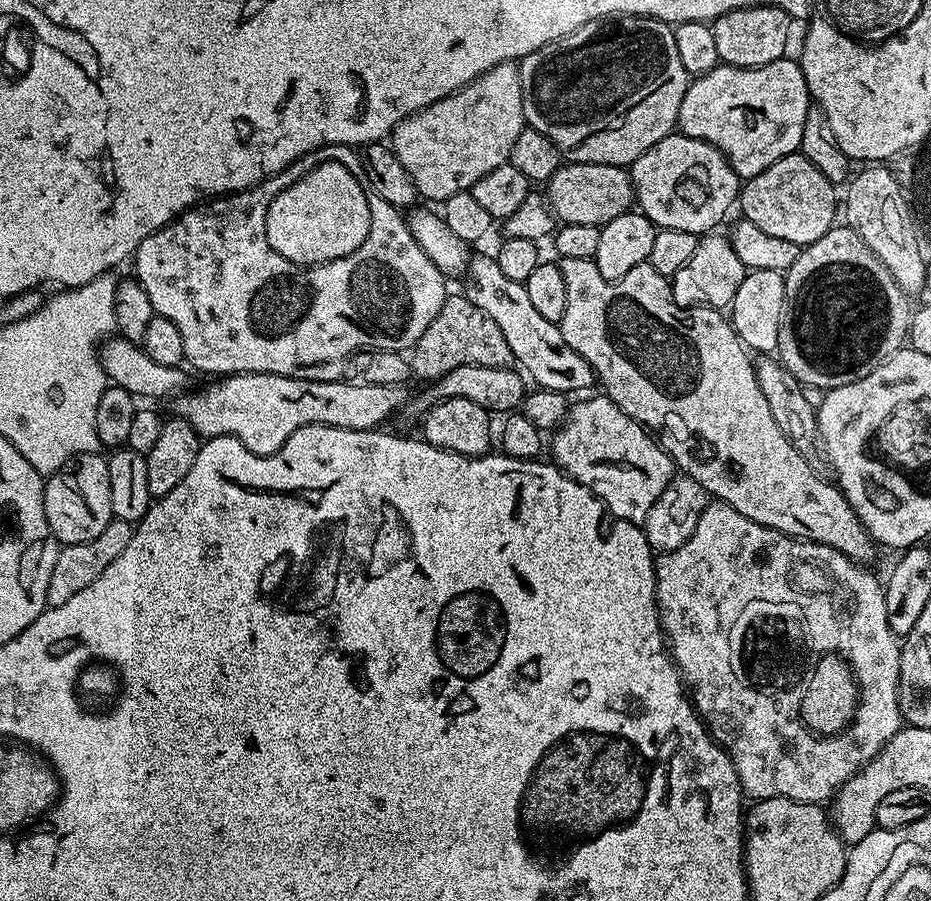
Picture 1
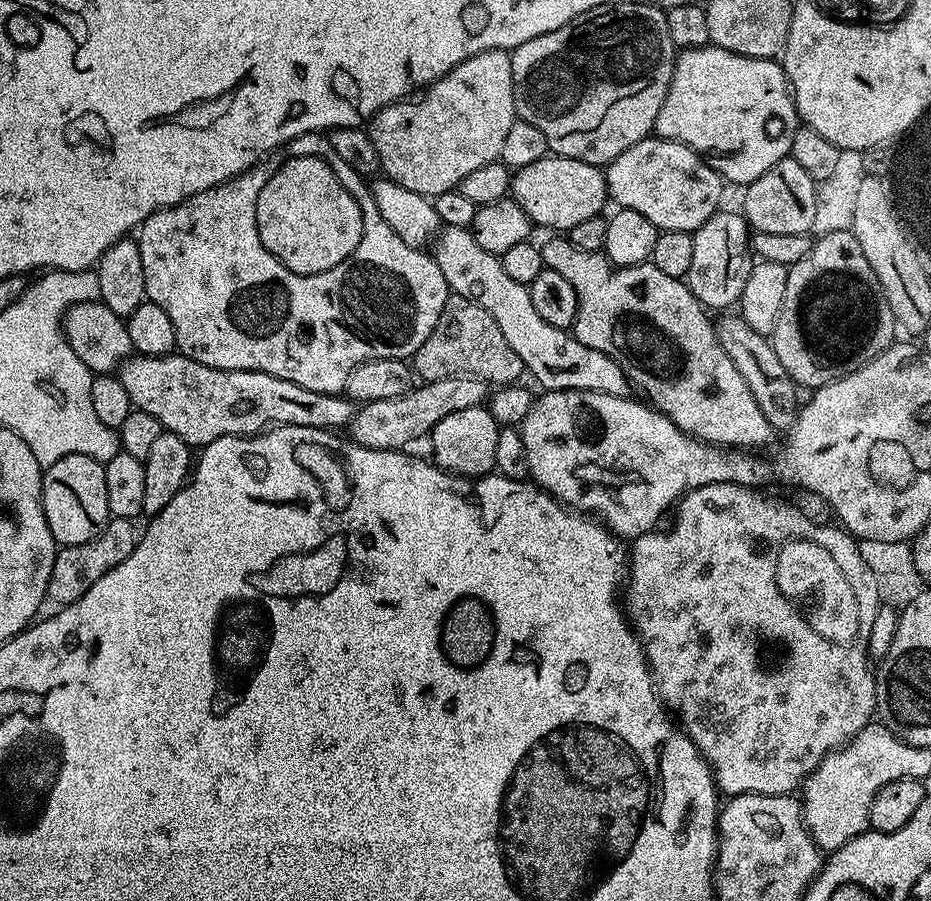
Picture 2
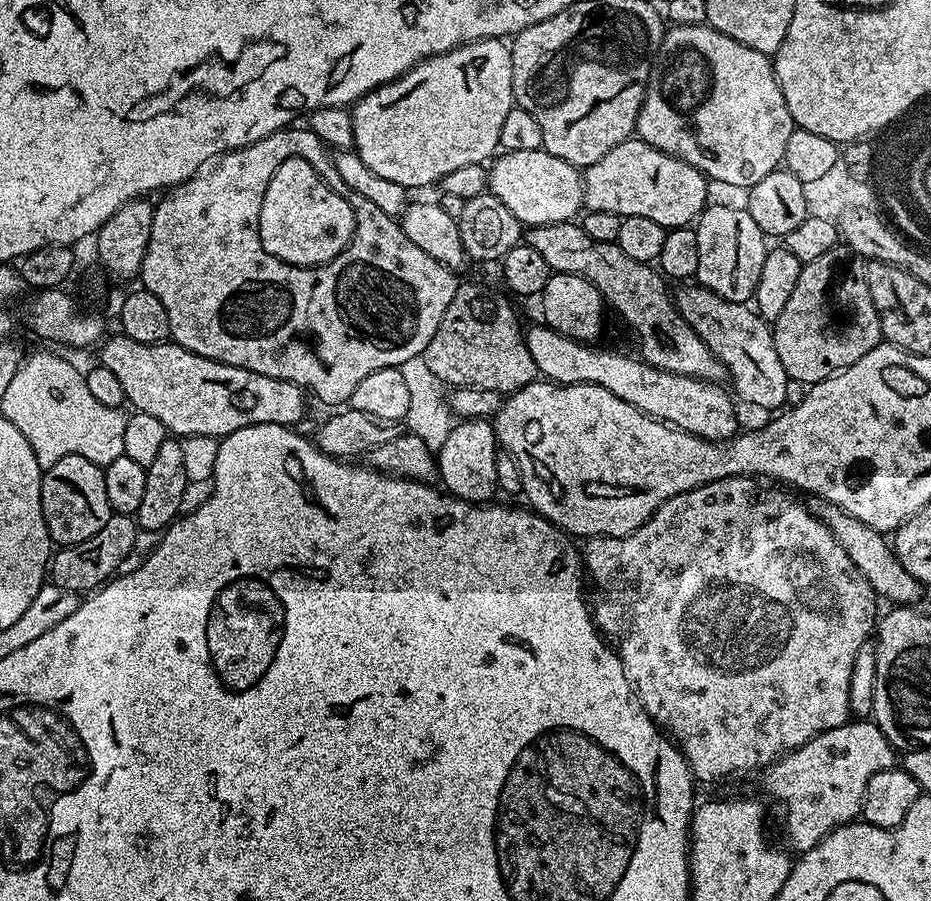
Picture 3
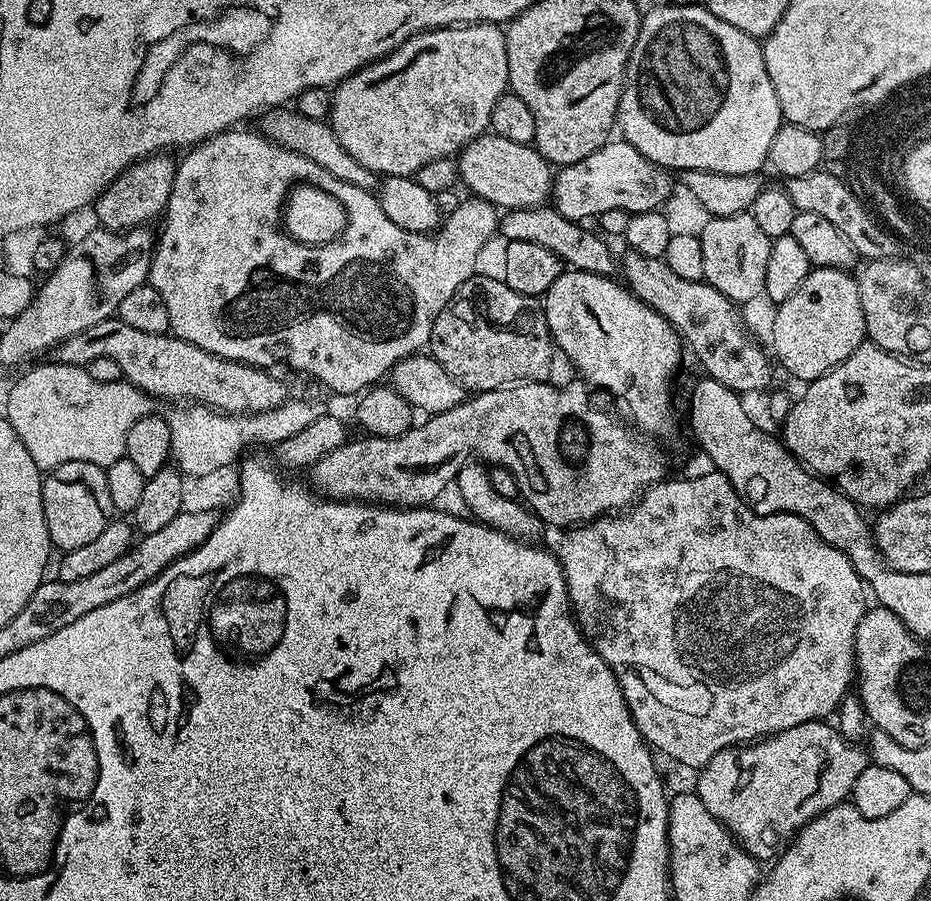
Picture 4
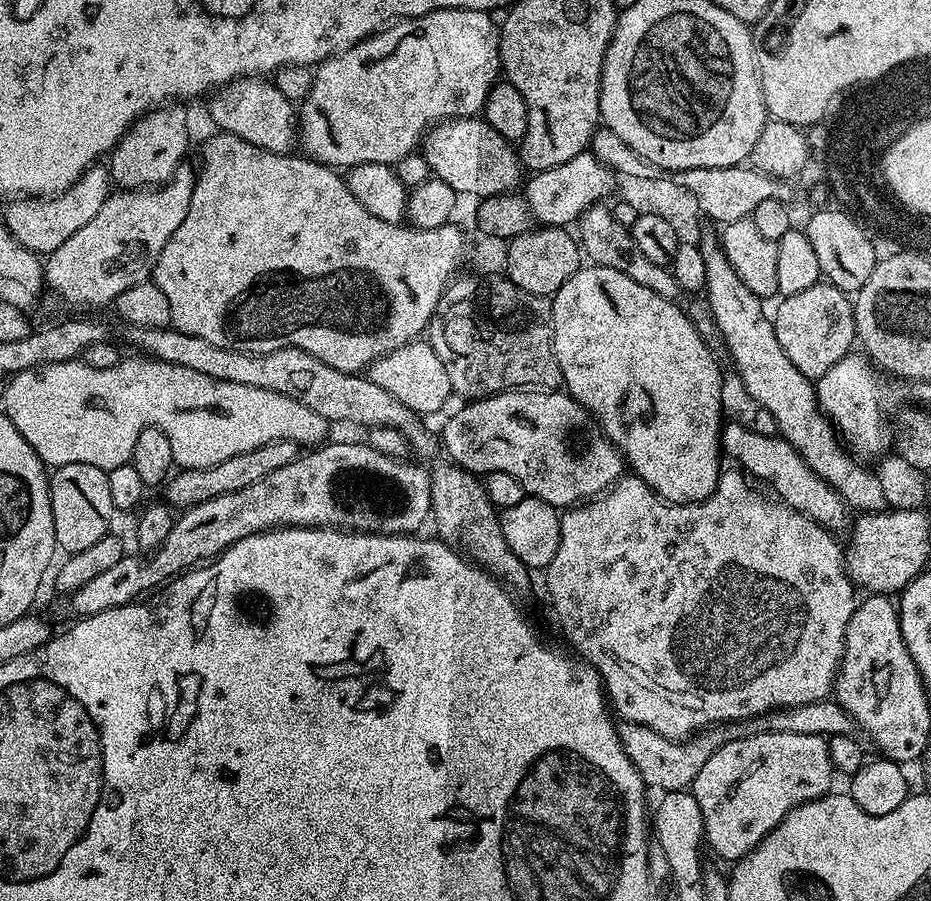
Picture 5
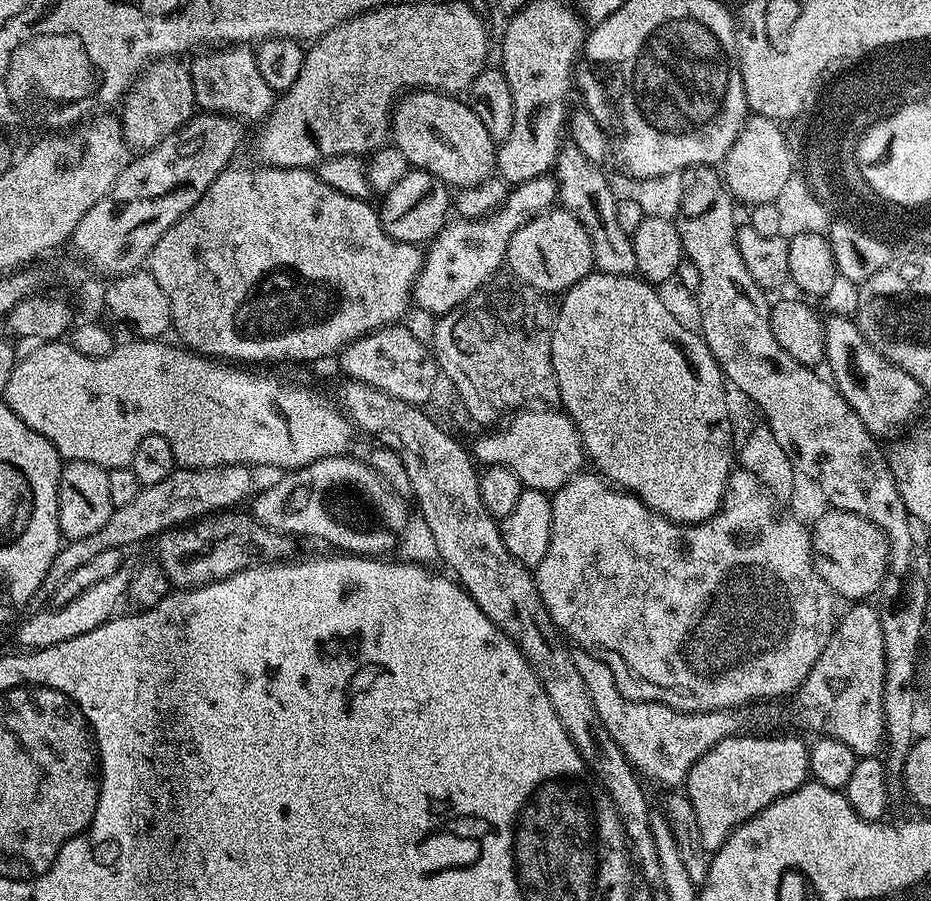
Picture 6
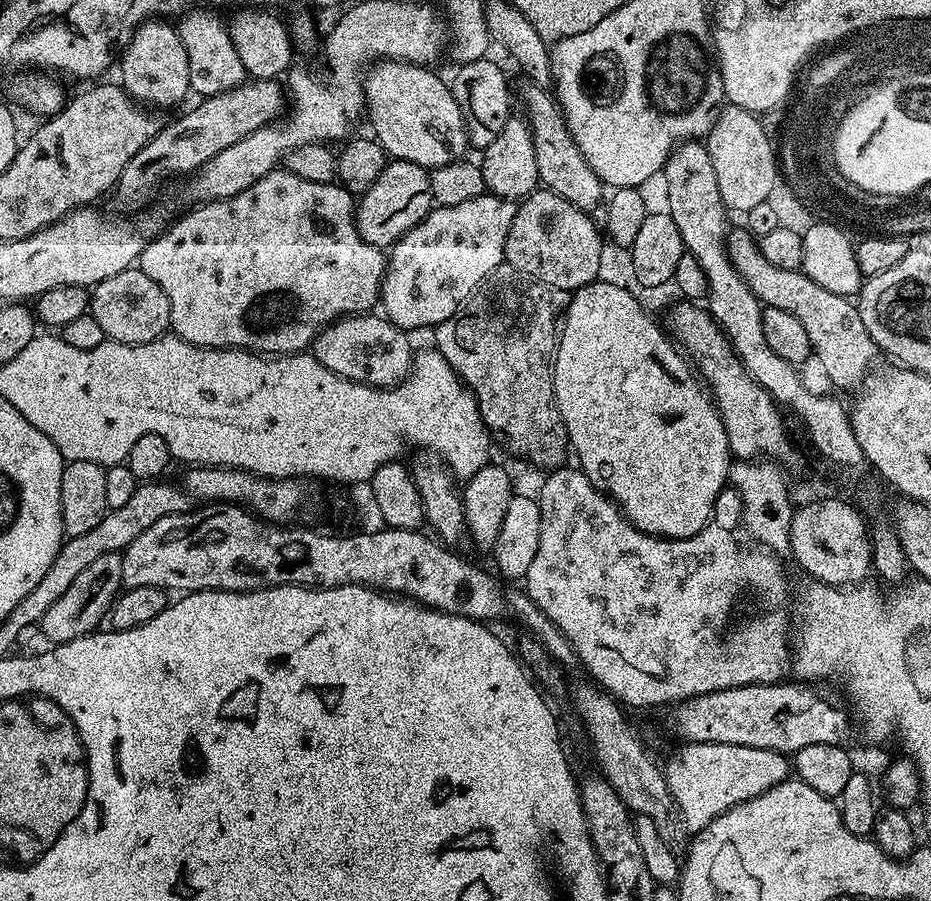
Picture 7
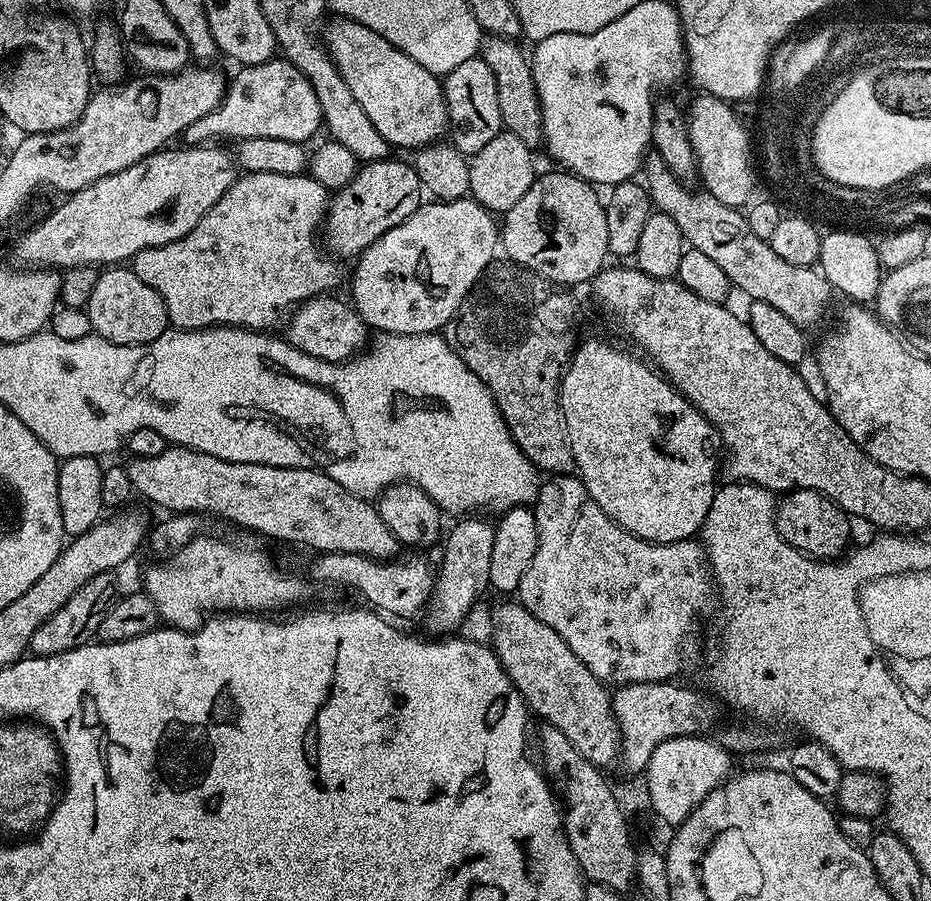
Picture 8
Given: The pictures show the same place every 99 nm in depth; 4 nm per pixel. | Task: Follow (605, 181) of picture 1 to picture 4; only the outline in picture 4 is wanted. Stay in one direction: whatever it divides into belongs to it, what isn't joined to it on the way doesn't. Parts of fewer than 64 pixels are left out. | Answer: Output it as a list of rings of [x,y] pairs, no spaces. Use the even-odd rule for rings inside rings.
[[[495,134],[472,140],[459,153],[460,180],[473,197],[496,205],[500,210],[539,208],[554,192],[554,168],[532,144],[510,142]]]

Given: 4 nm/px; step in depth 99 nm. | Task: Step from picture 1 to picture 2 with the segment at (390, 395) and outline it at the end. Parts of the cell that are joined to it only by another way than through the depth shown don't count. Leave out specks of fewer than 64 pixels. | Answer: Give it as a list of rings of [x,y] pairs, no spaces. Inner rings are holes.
[[[133,354],[120,363],[118,375],[122,386],[126,386],[126,394],[130,394],[133,409],[158,418],[163,431],[178,434],[178,438],[182,438],[190,446],[203,446],[227,436],[255,436],[281,424],[340,430],[352,420],[354,411],[353,401],[349,400],[347,395],[306,390],[306,386],[286,382],[286,378],[278,378],[265,372],[222,370],[206,366],[202,362],[194,362],[183,354],[171,356]]]

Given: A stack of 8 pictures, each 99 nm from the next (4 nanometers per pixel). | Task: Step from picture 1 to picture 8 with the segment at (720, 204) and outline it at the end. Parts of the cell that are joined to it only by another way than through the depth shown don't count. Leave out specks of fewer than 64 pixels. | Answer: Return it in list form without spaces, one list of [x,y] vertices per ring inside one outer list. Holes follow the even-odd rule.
[[[465,198],[431,203],[421,203],[406,222],[398,222],[394,230],[386,230],[378,242],[355,257],[350,303],[369,329],[377,333],[390,336],[439,333],[443,324],[451,325],[468,291],[480,281],[493,263],[495,256],[492,255],[498,252],[497,217],[479,202]]]

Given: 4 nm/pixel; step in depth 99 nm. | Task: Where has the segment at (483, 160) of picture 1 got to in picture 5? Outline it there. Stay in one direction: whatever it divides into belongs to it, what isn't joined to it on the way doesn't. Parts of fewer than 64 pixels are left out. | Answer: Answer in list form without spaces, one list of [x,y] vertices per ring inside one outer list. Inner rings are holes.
[[[461,8],[434,10],[427,12],[425,16],[413,16],[411,20],[395,21],[381,28],[379,32],[373,32],[365,40],[352,44],[344,52],[339,52],[337,56],[332,56],[330,59],[315,65],[312,85],[308,95],[304,97],[298,108],[298,140],[302,145],[303,155],[310,160],[317,160],[318,163],[326,164],[329,168],[337,170],[347,170],[362,162],[382,162],[395,166],[399,160],[406,158],[421,147],[425,132],[433,124],[438,124],[441,120],[455,120],[457,116],[479,117],[484,111],[484,103],[493,84],[497,83],[502,72],[498,24],[497,21],[492,21],[492,18],[489,13],[478,10],[462,10]]]

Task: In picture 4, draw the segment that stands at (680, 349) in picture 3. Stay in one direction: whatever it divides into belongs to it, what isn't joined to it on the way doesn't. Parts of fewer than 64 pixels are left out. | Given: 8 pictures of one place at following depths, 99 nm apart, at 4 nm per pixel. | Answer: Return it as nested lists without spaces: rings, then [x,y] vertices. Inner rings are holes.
[[[541,206],[539,208],[514,208],[503,213],[498,229],[499,235],[505,241],[534,242],[538,246],[546,246],[569,269],[578,272],[593,272],[599,276],[612,276],[618,268],[618,260],[608,249],[609,241],[603,235],[595,236],[587,232],[587,227],[581,226],[575,220],[568,220],[555,207]]]

